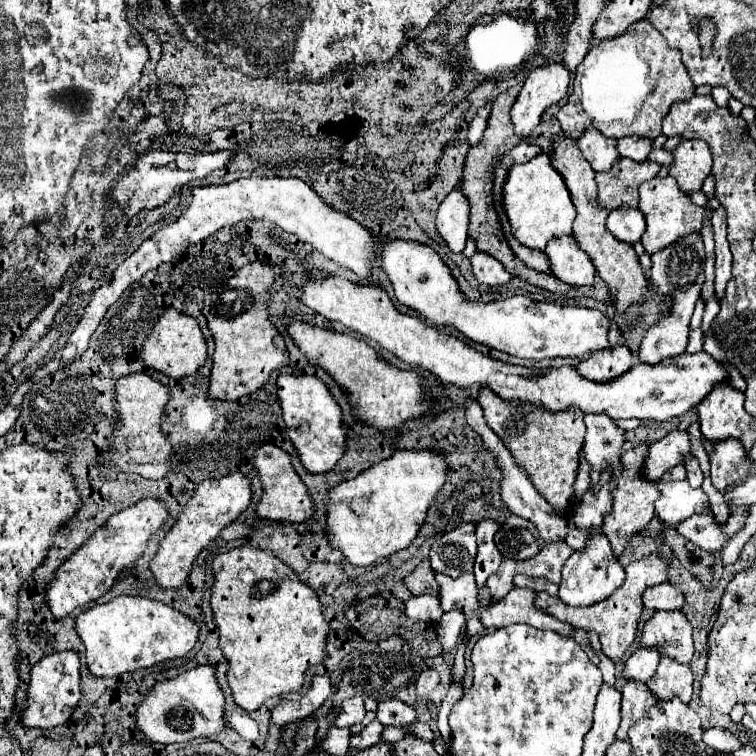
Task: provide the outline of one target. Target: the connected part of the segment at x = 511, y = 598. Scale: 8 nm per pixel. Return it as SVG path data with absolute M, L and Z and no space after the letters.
M512 588L504 598L490 600L478 614L486 628L504 628L510 624L530 624L542 630L554 630L558 634L572 634L572 626L562 624L554 616L542 614L534 606L534 592L528 588Z

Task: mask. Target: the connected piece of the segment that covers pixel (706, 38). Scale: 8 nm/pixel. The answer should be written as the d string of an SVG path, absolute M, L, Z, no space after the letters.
M700 22L698 36L702 42L702 54L710 54L710 42L714 40L714 26L710 26L710 22Z

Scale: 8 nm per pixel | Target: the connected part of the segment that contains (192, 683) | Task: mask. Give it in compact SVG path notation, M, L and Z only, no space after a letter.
M196 666L176 678L154 684L134 712L138 730L158 744L178 744L194 738L208 738L224 730L224 694L212 666Z

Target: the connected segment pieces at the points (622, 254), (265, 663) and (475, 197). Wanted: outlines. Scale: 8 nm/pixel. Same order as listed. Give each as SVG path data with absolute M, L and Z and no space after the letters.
M562 134L554 136L554 140L552 140L550 160L552 160L554 168L560 172L560 176L564 178L566 188L570 190L572 204L574 204L574 208L578 212L576 220L572 224L572 236L576 238L578 246L594 262L598 276L602 276L602 280L608 284L610 294L616 300L618 312L624 312L630 304L640 304L644 300L648 280L646 280L646 276L642 272L642 266L640 266L638 256L632 250L632 246L626 246L624 242L618 242L616 238L610 238L610 232L604 226L608 210L602 210L598 206L598 202L596 202L596 182L594 182L594 174L596 172L588 166L586 158L582 156L582 152L576 146L576 142L570 140L568 136L562 136Z
M252 546L234 548L226 554L212 558L212 596L210 608L214 614L214 624L220 634L220 650L228 662L226 680L232 690L234 702L252 712L262 706L264 700L272 696L288 696L288 692L300 692L304 684L304 672L312 664L324 660L324 642L328 634L328 622L322 616L322 604L316 592L304 584L284 562L280 562L272 552L256 550Z
M516 84L514 88L508 88L506 92L502 92L496 100L494 100L494 106L492 106L492 112L490 112L490 118L488 118L488 128L484 130L484 136L478 144L470 146L468 154L466 154L466 160L464 160L464 170L462 170L462 184L460 184L460 192L468 198L470 202L470 224L468 224L468 236L476 242L476 250L480 252L486 252L490 256L494 256L498 262L502 262L502 266L512 274L512 276L520 276L522 280L538 286L538 288L546 288L550 292L568 292L570 286L566 286L564 282L558 282L556 278L550 278L550 274L544 274L544 272L536 272L532 268L528 268L526 264L522 264L514 252L510 250L506 238L500 234L500 226L498 226L498 232L490 232L490 224L500 224L498 222L498 216L496 216L496 210L494 210L494 204L492 204L492 174L490 170L494 170L494 162L498 162L498 158L502 154L506 154L506 150L512 150L516 144L522 142L522 138L514 132L514 126L512 126L512 120L510 120L510 108L512 104L516 102L518 94L522 90L522 84Z

